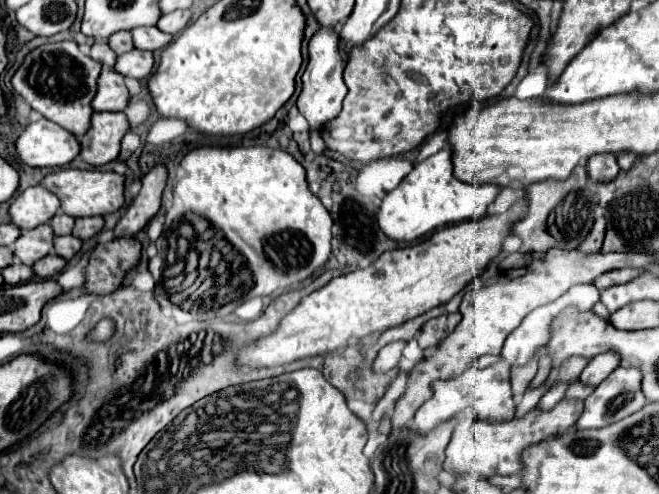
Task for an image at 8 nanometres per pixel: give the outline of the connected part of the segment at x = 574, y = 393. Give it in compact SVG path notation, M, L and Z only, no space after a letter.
M575 382L575 384L569 386L569 390L567 390L565 396L567 396L567 398L579 398L579 400L585 400L593 390L595 390L595 388L589 386L589 384L579 384L579 382Z

